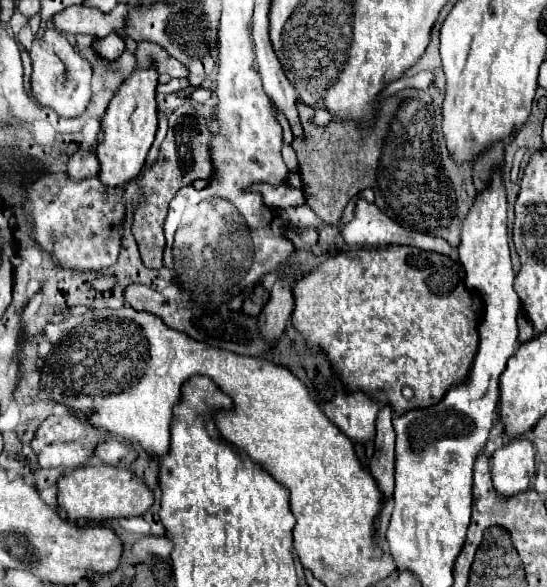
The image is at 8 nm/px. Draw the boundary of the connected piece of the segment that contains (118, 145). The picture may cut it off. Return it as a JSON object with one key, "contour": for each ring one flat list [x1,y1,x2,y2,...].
{"contour":[[155,66,133,70,133,74,113,94,105,110,105,116,101,120,101,132,97,138,97,156,101,162,99,178,107,186,129,184,131,180,137,178,137,174,145,164,147,152,157,132,157,100,155,100,157,78,159,74]]}

